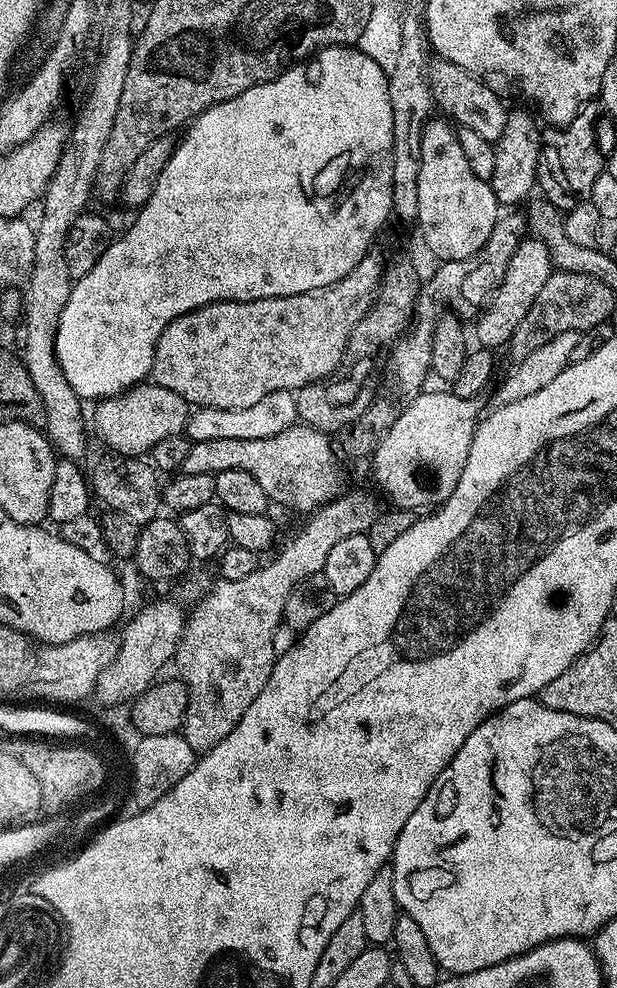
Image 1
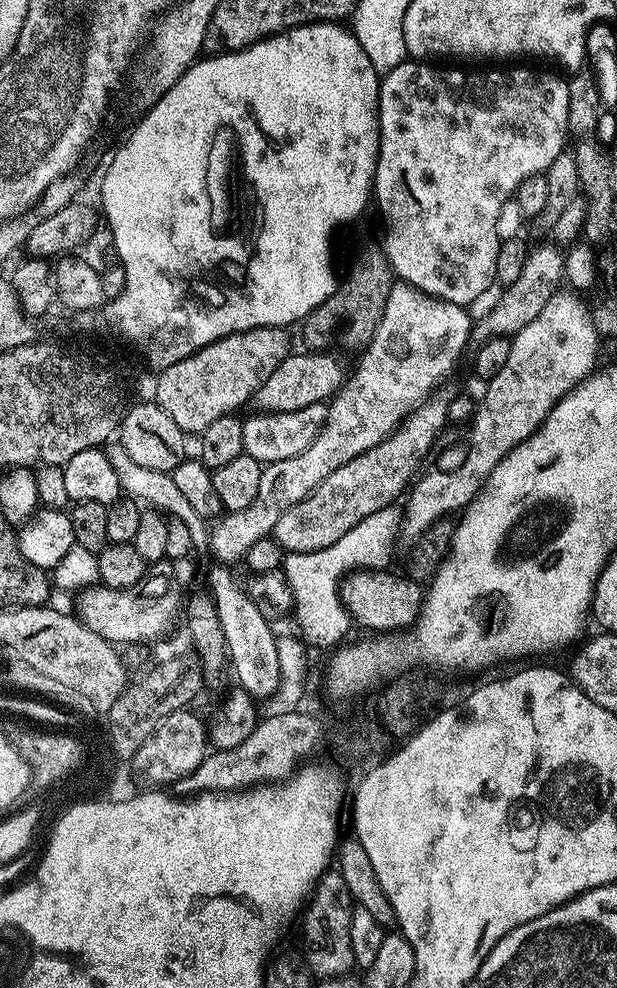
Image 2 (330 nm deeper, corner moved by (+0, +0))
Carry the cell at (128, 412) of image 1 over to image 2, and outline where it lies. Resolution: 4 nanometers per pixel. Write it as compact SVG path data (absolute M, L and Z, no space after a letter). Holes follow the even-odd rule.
M303 350L297 354L290 354L262 382L262 386L256 391L254 397L255 407L267 412L293 412L302 410L306 406L324 404L331 401L332 397L343 388L346 381L346 372L340 365L340 360L336 356L331 356L328 350Z

